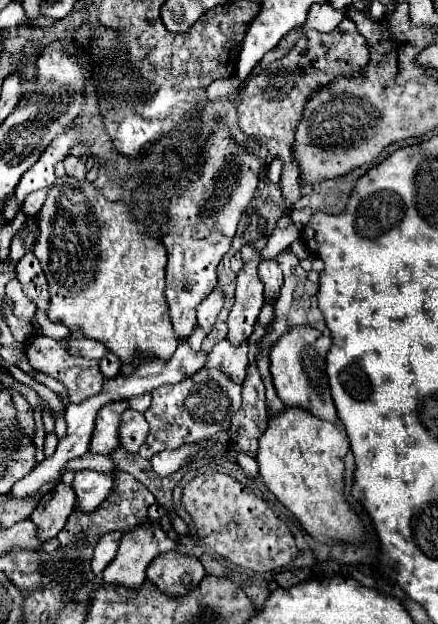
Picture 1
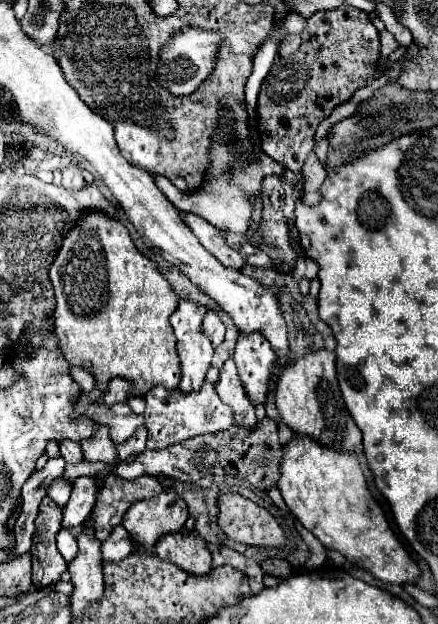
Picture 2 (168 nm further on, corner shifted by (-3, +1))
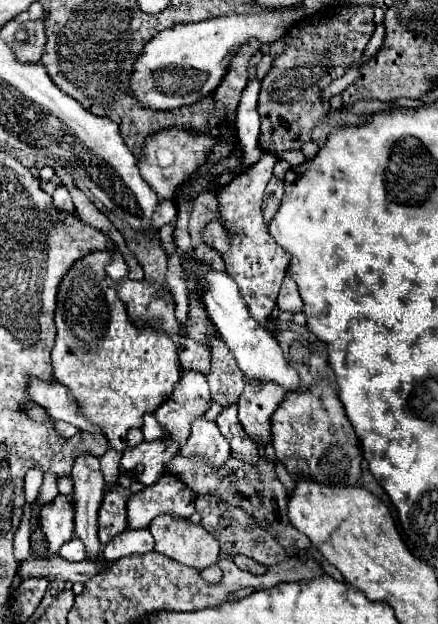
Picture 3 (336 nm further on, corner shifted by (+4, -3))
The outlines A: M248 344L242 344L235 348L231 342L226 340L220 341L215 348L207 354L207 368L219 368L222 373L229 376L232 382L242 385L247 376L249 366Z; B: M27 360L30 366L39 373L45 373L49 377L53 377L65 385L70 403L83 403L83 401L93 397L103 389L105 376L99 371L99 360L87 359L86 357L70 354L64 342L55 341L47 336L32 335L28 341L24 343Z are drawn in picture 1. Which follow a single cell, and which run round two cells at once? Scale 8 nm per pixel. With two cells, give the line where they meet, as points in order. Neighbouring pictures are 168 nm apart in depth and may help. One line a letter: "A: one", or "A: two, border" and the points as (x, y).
A: one
B: one

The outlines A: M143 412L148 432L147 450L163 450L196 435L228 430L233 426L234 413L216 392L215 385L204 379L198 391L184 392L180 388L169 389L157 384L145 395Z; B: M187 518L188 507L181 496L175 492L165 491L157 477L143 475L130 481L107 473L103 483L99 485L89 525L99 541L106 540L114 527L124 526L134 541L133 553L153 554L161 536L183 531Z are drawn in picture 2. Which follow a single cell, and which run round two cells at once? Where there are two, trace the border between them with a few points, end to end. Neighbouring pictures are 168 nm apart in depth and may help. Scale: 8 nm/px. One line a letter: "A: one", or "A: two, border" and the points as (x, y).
A: one
B: two, border (163, 490), (152, 497), (136, 501), (123, 515), (121, 524)

